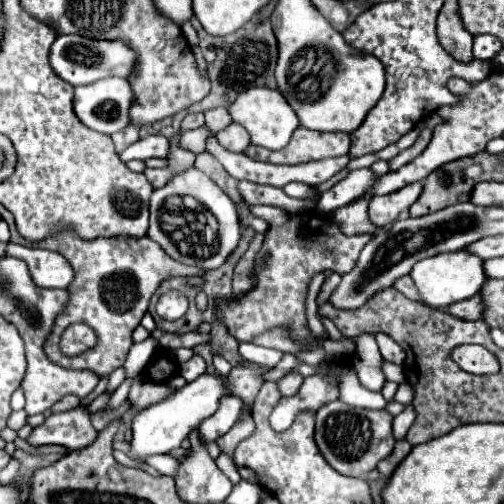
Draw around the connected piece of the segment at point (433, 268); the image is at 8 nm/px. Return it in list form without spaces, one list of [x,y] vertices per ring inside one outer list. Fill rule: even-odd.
[[[456,250],[450,254],[438,254],[434,258],[424,258],[424,260],[414,264],[410,276],[412,276],[412,280],[420,292],[422,304],[426,304],[434,310],[440,310],[440,308],[446,308],[454,302],[472,298],[474,294],[478,294],[482,290],[482,284],[486,282],[482,260],[478,256],[466,252],[466,250]]]

